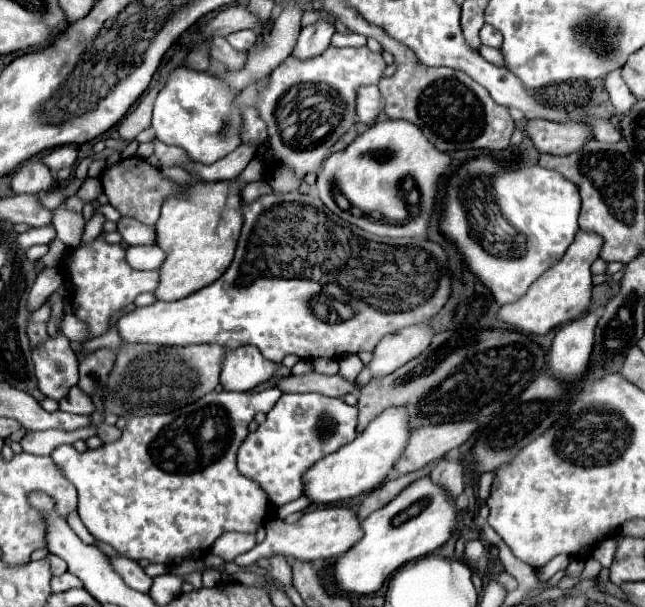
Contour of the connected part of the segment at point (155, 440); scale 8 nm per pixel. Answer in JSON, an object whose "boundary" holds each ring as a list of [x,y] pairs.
{"boundary":[[[265,388],[261,392],[251,392],[251,394],[243,394],[243,392],[211,392],[207,396],[203,396],[201,400],[177,410],[177,412],[169,412],[169,414],[153,414],[153,416],[133,416],[127,426],[123,428],[123,436],[117,442],[111,444],[103,444],[101,448],[95,450],[85,450],[83,454],[77,452],[73,446],[65,444],[59,446],[51,458],[55,460],[55,464],[65,472],[65,476],[75,484],[77,492],[79,492],[79,516],[83,520],[83,524],[87,526],[87,530],[101,542],[109,544],[111,548],[115,548],[115,552],[131,558],[131,560],[149,560],[151,564],[165,564],[165,566],[177,566],[183,560],[199,560],[207,554],[207,550],[213,546],[213,542],[225,534],[225,532],[245,532],[245,534],[255,534],[257,528],[265,522],[267,510],[269,510],[269,498],[267,492],[253,480],[245,478],[239,470],[237,470],[237,450],[241,446],[241,442],[247,438],[249,434],[249,422],[253,420],[253,416],[257,412],[269,412],[275,402],[281,398],[281,390],[277,388]]]}

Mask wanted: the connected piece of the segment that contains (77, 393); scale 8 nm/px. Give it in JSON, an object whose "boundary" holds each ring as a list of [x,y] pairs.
{"boundary":[[[73,386],[67,394],[67,398],[59,400],[59,410],[71,412],[71,414],[91,414],[95,410],[91,398],[79,390],[79,386]]]}

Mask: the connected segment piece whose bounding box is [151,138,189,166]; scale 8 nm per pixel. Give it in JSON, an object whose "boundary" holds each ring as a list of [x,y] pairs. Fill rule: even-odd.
{"boundary":[[[157,138],[151,140],[153,144],[153,154],[161,160],[163,166],[177,166],[177,162],[187,162],[187,154],[181,150],[181,148],[175,148],[175,146],[167,146],[163,142],[159,142]]]}

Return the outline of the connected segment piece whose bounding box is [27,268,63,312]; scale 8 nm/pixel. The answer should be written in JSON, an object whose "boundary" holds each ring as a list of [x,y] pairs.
{"boundary":[[[45,268],[39,276],[37,276],[37,282],[33,284],[31,292],[29,292],[29,310],[37,310],[59,286],[63,284],[63,276],[57,268]]]}

